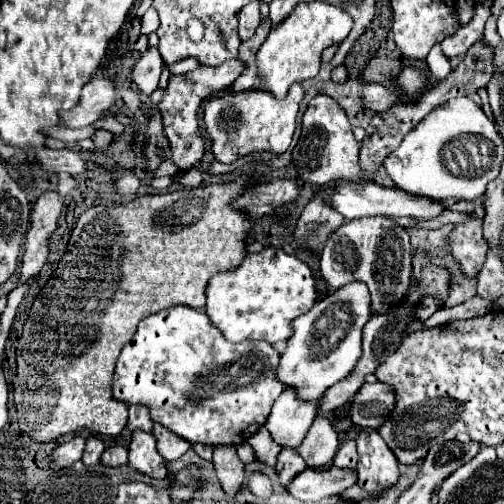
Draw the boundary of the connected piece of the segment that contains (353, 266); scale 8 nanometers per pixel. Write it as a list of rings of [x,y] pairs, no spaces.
[[[368,216],[360,220],[348,220],[326,240],[324,250],[320,254],[320,272],[328,282],[330,290],[338,290],[340,286],[352,280],[366,282],[372,294],[372,312],[388,312],[398,300],[404,298],[404,292],[410,284],[410,236],[390,216]]]

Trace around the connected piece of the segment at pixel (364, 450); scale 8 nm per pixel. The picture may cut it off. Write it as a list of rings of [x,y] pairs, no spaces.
[[[360,428],[358,444],[358,486],[368,492],[388,490],[398,480],[398,460],[374,428]]]

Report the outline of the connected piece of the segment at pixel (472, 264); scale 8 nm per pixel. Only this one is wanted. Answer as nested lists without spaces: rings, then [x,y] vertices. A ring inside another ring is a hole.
[[[468,220],[464,224],[458,224],[450,238],[450,248],[452,248],[452,256],[456,258],[456,262],[462,266],[462,270],[468,276],[476,276],[486,260],[486,252],[488,246],[482,238],[482,220]]]

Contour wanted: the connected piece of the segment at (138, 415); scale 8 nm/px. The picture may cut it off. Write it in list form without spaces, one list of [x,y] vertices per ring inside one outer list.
[[[132,404],[132,406],[130,406],[128,428],[130,428],[130,430],[150,432],[152,426],[154,426],[154,420],[148,416],[148,408],[144,408],[144,404]]]

